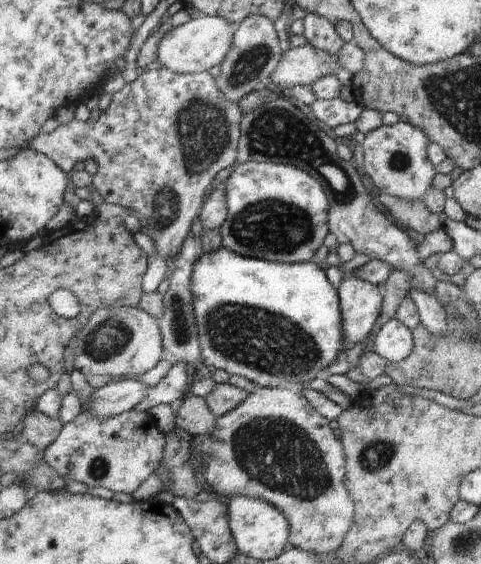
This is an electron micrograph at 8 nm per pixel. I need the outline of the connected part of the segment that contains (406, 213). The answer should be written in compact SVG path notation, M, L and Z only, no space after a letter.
M377 189L377 200L384 205L389 213L411 231L428 235L442 228L442 221L432 213L422 200L403 200L395 198Z

